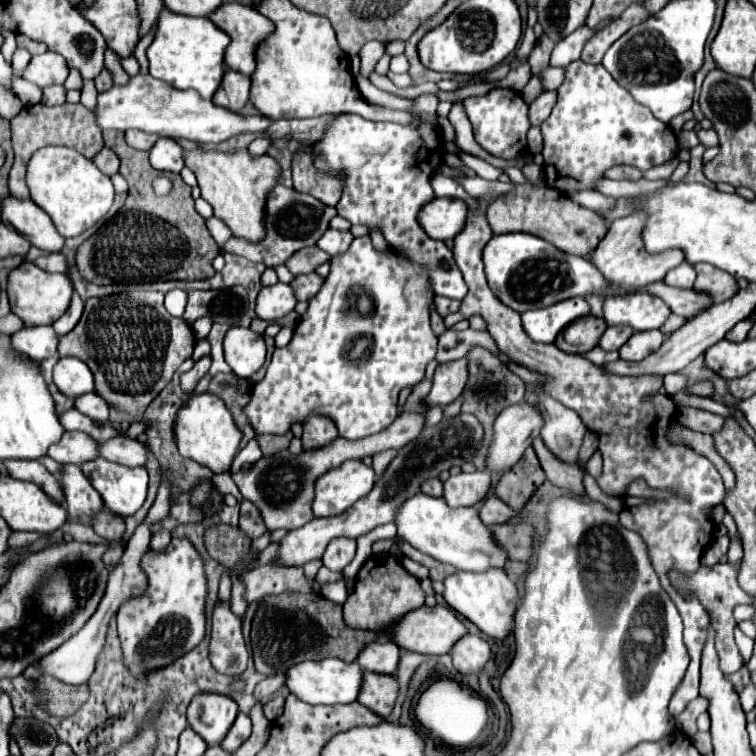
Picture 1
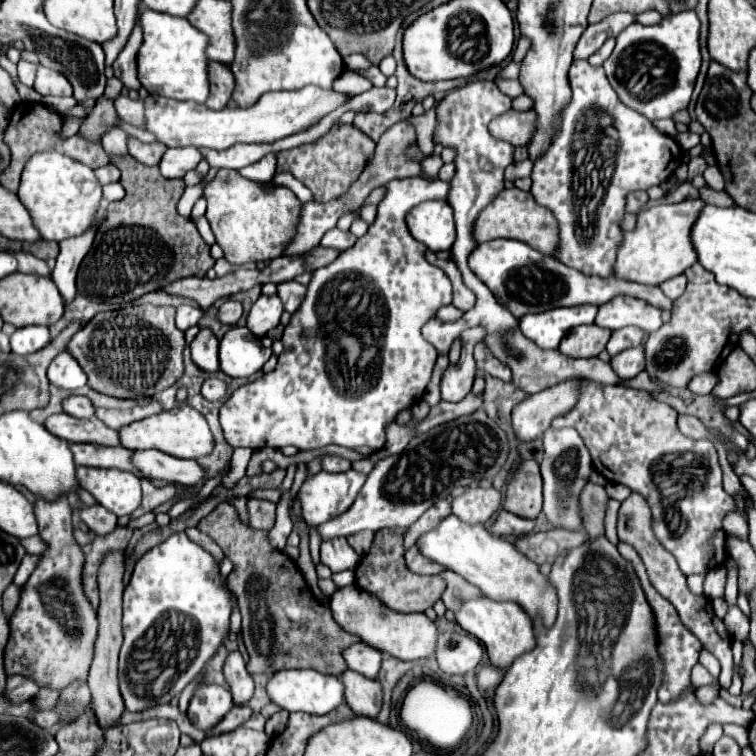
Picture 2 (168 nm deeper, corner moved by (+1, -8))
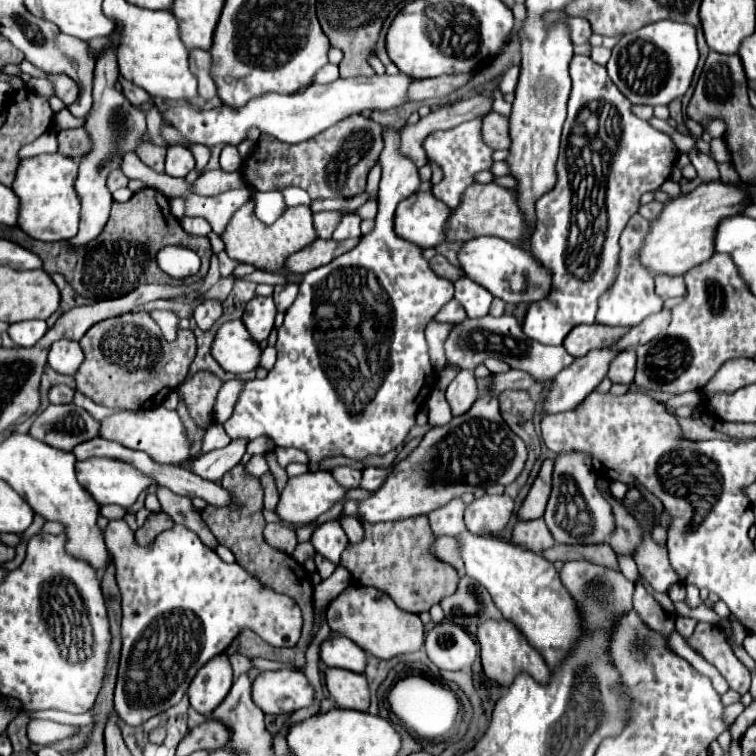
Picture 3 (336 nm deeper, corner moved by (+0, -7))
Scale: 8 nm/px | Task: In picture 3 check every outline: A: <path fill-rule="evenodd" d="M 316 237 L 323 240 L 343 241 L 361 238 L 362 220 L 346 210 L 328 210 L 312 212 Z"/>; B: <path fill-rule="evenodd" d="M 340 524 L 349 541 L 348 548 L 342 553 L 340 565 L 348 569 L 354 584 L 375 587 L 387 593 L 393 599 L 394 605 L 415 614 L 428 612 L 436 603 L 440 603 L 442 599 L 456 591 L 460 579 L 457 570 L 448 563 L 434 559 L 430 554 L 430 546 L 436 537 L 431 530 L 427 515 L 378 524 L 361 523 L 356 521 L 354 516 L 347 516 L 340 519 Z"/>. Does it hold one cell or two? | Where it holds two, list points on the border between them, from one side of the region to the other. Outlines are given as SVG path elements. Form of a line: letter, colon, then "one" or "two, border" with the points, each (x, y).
A: two, border (346, 212), (334, 228), (331, 236), (332, 239)
B: two, border (363, 523), (362, 539), (357, 543), (349, 544)

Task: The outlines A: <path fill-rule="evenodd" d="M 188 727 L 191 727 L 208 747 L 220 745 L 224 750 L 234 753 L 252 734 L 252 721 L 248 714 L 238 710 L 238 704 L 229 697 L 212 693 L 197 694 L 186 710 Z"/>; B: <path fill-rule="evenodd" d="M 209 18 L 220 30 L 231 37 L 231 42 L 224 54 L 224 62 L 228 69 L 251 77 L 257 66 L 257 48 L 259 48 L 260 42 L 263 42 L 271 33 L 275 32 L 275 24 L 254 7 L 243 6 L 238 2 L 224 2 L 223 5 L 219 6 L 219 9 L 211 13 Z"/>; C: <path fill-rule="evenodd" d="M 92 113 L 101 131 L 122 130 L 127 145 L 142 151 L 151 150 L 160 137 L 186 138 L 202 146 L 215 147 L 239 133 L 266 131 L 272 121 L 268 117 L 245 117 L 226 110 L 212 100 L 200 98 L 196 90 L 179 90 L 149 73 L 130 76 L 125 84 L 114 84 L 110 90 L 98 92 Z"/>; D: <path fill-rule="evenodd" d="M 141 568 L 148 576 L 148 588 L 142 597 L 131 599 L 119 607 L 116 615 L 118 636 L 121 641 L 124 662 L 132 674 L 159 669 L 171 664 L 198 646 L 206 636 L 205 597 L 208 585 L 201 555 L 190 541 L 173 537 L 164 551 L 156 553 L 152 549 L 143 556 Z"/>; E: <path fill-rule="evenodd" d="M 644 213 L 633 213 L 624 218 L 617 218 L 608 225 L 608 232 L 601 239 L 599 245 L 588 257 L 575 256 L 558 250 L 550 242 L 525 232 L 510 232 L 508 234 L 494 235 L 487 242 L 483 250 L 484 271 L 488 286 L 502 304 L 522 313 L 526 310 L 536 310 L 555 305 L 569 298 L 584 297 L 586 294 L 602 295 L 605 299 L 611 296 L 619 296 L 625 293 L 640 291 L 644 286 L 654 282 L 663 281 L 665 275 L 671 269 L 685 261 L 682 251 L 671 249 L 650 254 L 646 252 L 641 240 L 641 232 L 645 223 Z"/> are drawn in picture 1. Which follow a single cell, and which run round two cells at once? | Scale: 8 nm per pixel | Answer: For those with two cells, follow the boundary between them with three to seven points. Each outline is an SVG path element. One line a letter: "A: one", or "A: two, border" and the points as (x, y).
A: two, border (240, 712), (229, 728), (220, 744)
B: one
C: two, border (124, 132), (127, 129), (133, 128), (155, 133), (159, 137)
D: one
E: two, border (588, 257), (590, 263), (607, 283), (601, 294)

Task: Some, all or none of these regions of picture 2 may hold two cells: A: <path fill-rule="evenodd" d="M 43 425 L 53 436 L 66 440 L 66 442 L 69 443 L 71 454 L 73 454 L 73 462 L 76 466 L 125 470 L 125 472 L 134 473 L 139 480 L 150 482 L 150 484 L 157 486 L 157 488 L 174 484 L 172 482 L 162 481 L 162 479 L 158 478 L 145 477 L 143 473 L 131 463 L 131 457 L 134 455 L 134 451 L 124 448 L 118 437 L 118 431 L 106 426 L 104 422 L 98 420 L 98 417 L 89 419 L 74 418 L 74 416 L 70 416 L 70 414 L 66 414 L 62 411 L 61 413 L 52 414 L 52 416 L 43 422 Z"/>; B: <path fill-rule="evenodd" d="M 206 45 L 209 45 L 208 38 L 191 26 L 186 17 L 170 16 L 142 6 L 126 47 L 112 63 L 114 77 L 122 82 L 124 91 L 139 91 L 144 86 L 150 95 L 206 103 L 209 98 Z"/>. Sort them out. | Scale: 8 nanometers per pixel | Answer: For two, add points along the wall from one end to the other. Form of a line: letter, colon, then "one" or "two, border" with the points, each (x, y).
A: two, border (69, 443), (89, 442), (108, 446), (120, 445)
B: two, border (138, 22), (142, 37), (135, 56), (135, 63), (137, 80), (141, 85)

